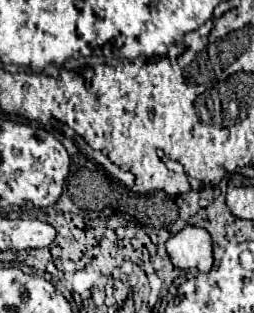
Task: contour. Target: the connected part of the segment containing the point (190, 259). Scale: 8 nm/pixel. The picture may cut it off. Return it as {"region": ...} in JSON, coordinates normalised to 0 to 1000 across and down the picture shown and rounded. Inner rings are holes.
{"region":[[[736,722],[657,767],[673,837],[720,863],[823,869],[839,850],[839,786],[815,735]]]}

